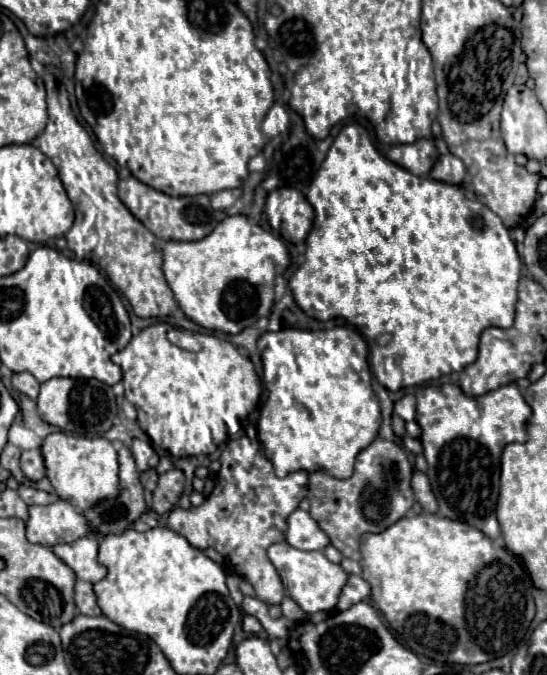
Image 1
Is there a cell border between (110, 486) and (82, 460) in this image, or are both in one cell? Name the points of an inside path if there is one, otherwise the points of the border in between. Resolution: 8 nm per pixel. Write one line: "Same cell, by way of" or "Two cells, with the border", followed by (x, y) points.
Same cell, by way of (94, 477)

